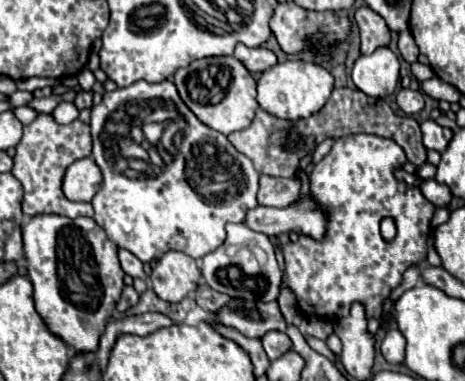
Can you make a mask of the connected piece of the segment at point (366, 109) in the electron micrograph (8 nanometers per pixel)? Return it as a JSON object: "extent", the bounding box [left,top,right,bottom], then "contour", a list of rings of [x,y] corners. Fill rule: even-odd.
{"extent":[228,87,426,177],"contour":[[[350,87],[334,89],[328,103],[318,113],[306,119],[296,119],[296,121],[276,119],[276,115],[268,115],[264,109],[258,109],[252,125],[248,129],[230,133],[228,139],[240,153],[244,153],[254,163],[258,173],[272,175],[272,177],[294,177],[300,159],[312,153],[324,139],[328,137],[338,139],[350,133],[372,133],[372,135],[392,139],[404,149],[406,159],[410,163],[414,165],[426,163],[426,147],[422,145],[418,121],[412,117],[400,117],[390,109],[390,105],[384,99],[372,99],[364,95],[360,89],[350,89]]]}

